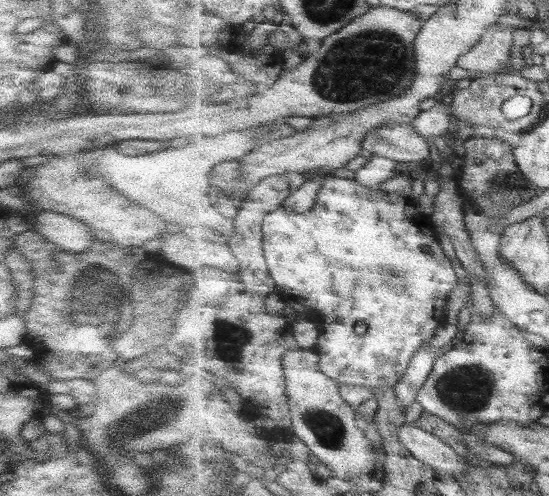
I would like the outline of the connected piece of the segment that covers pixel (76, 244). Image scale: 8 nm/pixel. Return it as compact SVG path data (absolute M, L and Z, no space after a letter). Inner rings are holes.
M41 213L36 216L34 226L35 230L48 238L48 241L52 241L56 247L72 253L83 252L95 241L91 228L60 213Z

